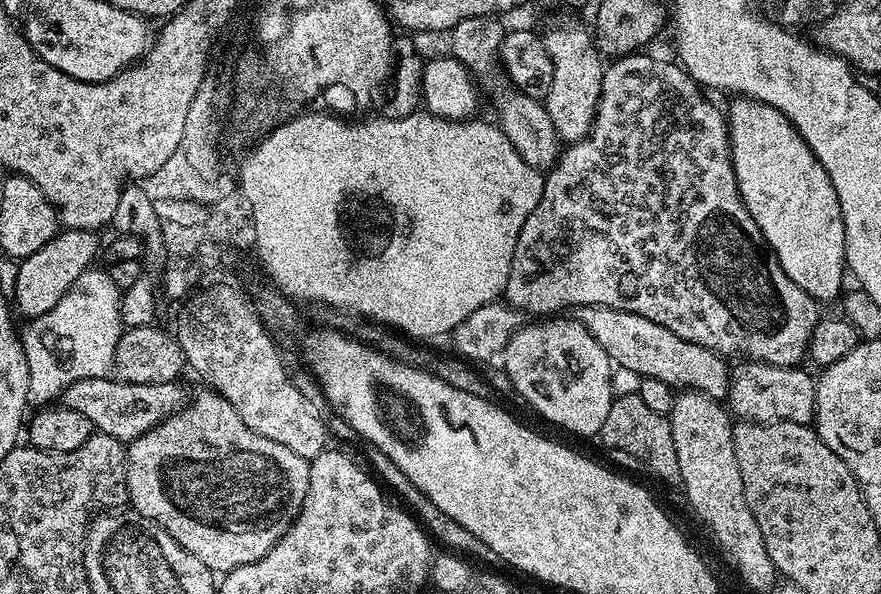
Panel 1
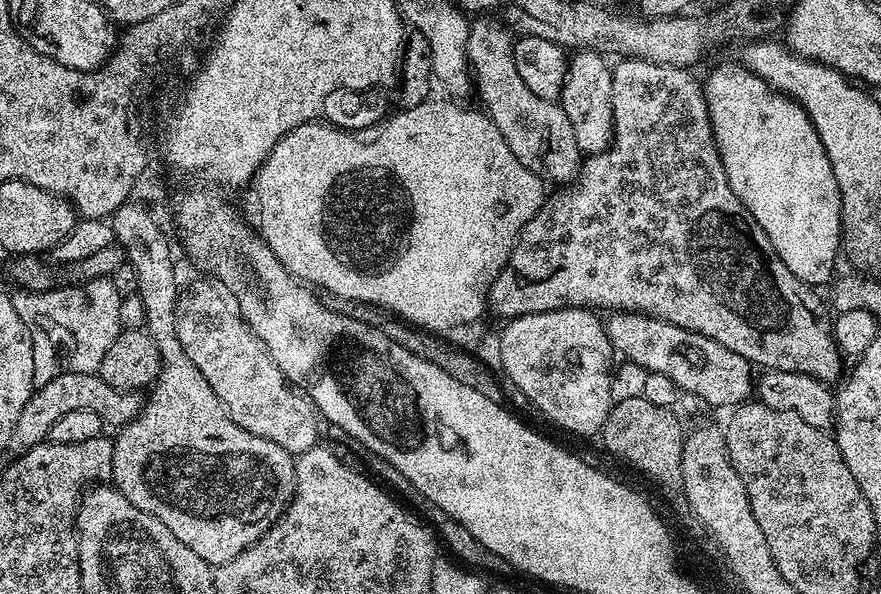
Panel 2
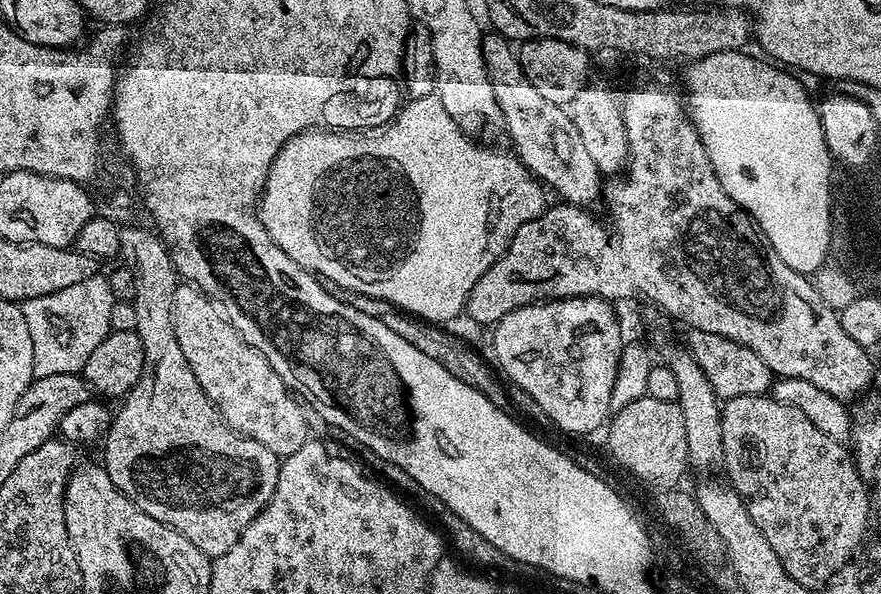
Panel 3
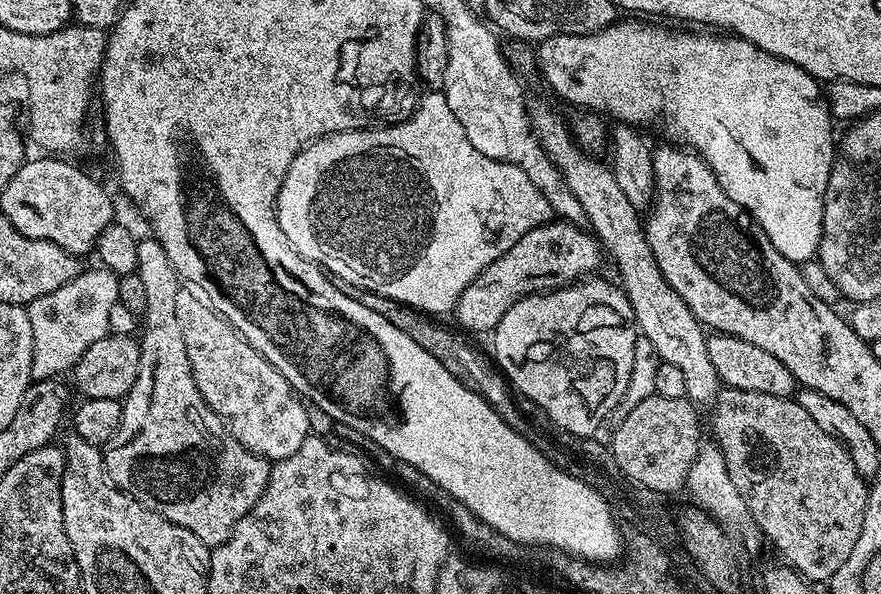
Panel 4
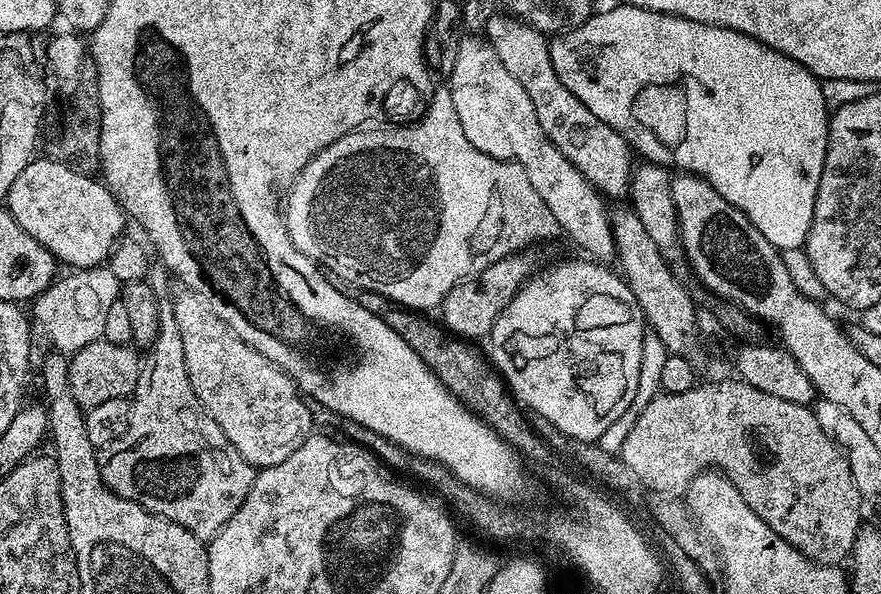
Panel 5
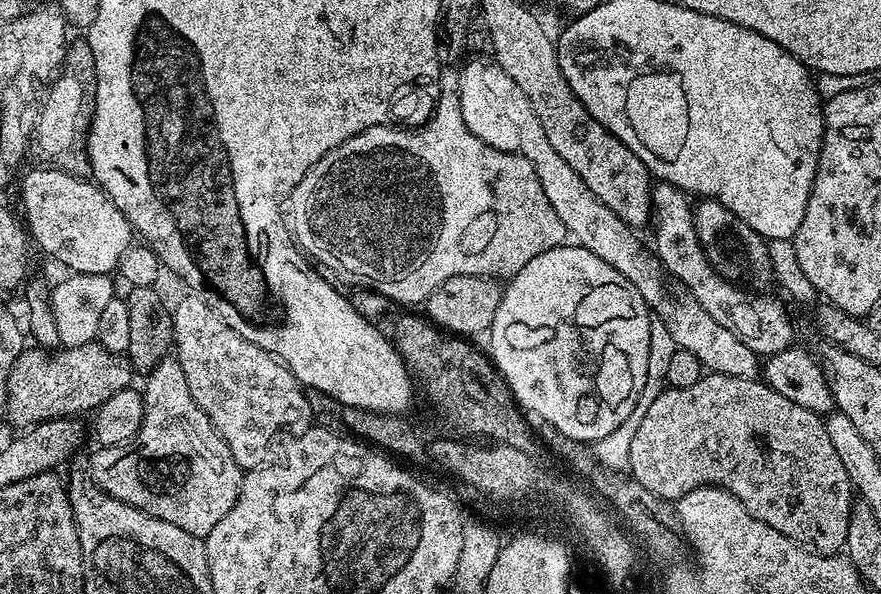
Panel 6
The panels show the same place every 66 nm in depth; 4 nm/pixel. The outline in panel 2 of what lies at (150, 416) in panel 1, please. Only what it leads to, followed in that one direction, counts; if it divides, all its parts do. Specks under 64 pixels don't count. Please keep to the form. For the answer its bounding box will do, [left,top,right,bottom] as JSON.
[7,372,145,454]

